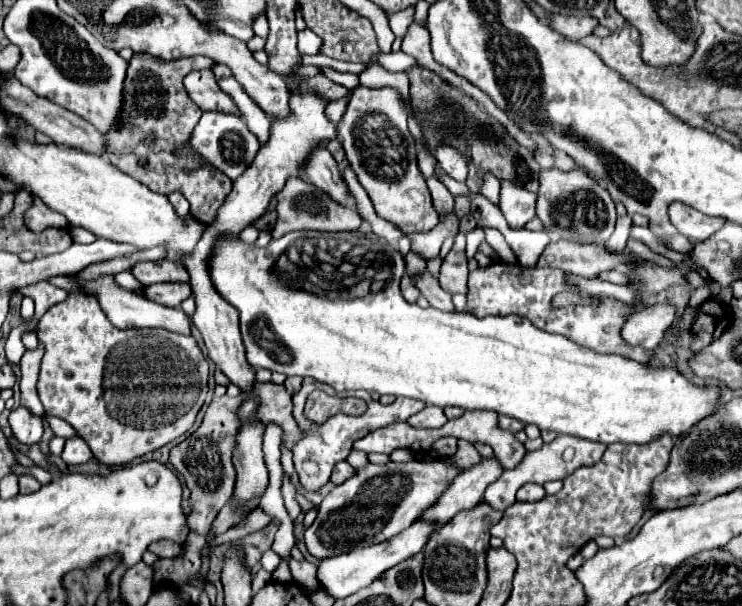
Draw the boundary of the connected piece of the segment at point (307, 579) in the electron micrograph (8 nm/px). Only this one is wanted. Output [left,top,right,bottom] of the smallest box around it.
[288,558,320,589]

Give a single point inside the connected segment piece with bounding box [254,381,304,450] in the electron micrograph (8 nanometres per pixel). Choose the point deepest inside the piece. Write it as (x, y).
(275, 407)

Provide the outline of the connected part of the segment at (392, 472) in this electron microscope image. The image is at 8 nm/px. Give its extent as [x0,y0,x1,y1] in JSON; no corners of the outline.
[304,460,462,560]

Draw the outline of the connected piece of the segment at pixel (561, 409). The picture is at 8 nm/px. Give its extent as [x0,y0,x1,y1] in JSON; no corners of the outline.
[210,236,720,444]

